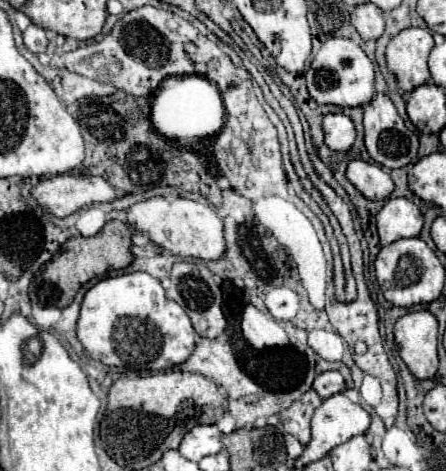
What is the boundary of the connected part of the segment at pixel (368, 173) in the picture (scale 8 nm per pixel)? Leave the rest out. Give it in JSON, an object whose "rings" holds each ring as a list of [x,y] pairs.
{"rings":[[[361,159],[349,161],[347,179],[355,185],[357,191],[363,193],[365,199],[371,199],[371,201],[387,199],[393,191],[391,175],[377,163],[367,163]]]}

